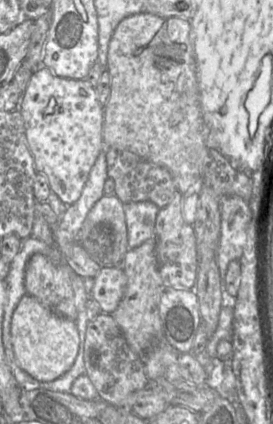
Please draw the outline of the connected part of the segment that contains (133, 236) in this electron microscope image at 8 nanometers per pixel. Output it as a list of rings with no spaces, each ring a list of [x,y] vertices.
[[[131,202],[123,205],[129,249],[154,238],[155,221],[160,208],[150,202]]]

